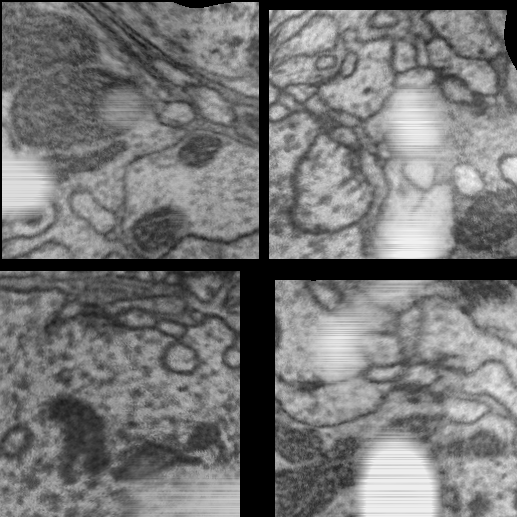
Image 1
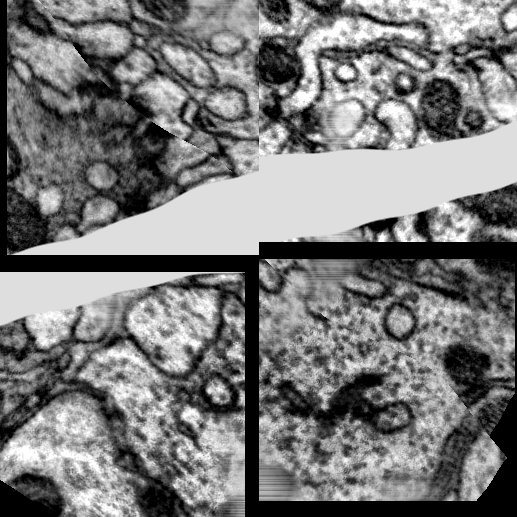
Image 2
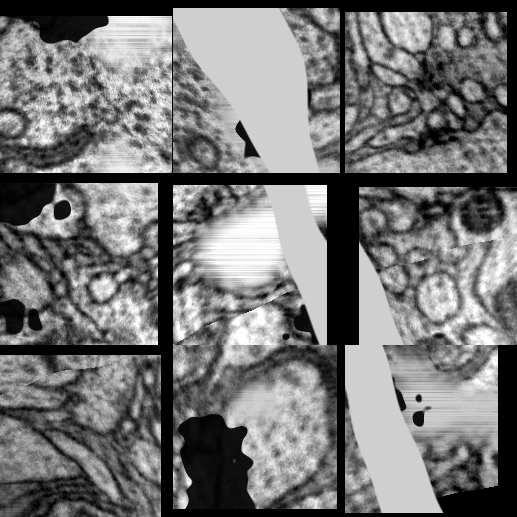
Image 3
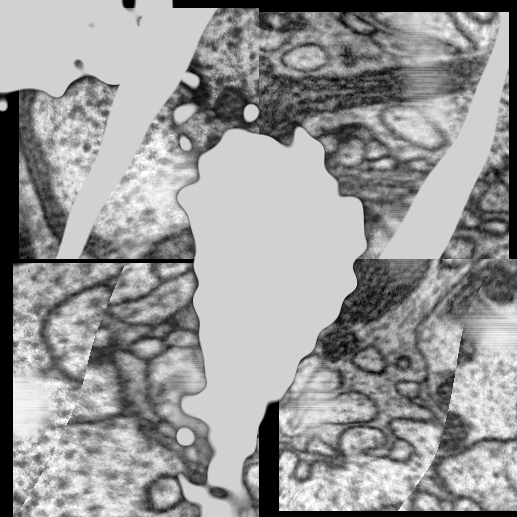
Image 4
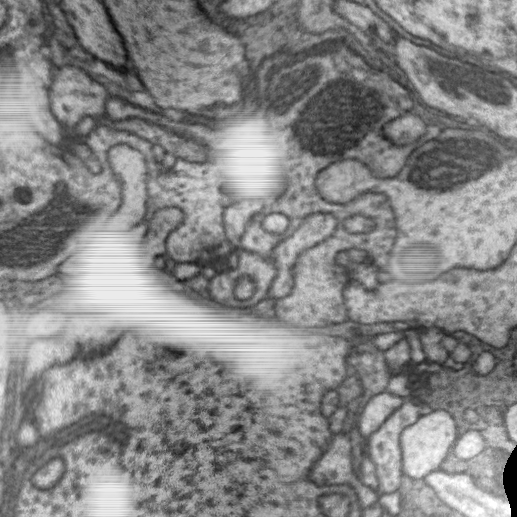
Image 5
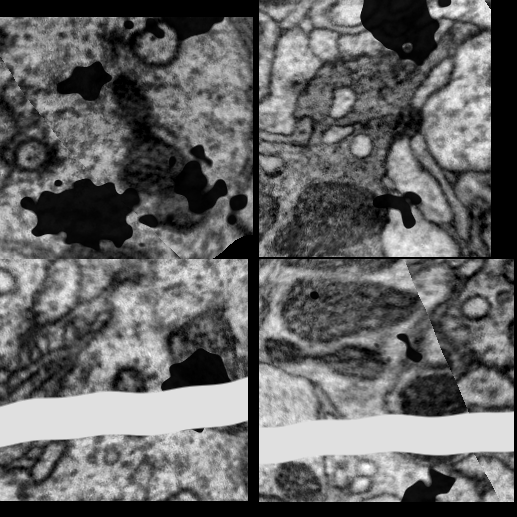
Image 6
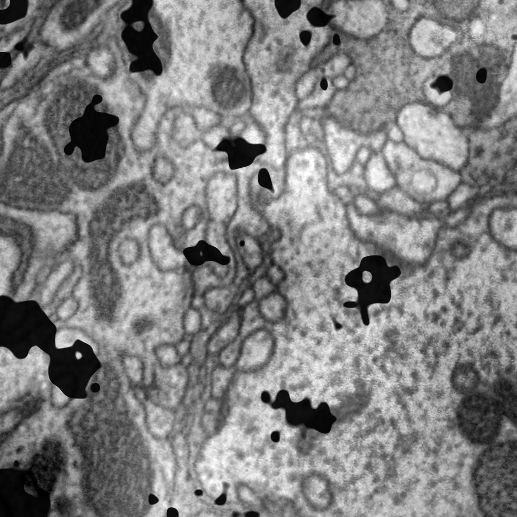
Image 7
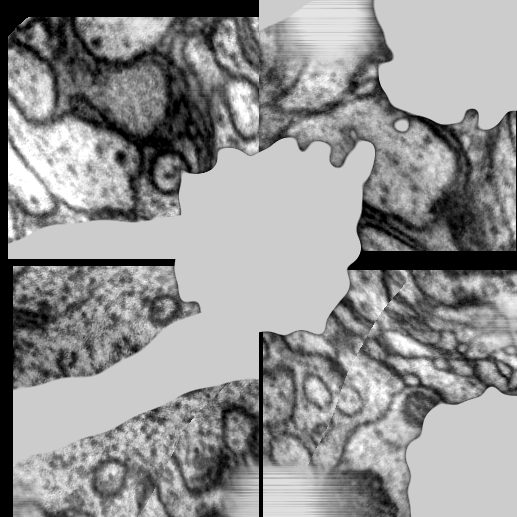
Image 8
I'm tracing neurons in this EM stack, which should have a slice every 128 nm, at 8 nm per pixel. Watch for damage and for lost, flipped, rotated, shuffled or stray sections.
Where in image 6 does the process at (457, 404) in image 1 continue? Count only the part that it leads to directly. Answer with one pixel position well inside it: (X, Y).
(468, 270)

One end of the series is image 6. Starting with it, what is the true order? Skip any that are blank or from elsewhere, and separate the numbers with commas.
6, 2, 1, 4, 7, 5, 3, 8

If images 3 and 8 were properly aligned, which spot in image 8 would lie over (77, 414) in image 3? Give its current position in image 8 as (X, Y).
(15, 203)

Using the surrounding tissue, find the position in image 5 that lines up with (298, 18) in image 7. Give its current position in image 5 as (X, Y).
(504, 307)

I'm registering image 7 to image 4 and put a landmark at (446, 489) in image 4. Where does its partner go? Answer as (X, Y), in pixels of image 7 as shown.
(281, 104)

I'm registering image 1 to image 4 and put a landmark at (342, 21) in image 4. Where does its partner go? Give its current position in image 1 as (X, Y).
(409, 388)

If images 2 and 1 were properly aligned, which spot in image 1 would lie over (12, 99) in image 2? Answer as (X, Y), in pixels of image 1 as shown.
(514, 130)

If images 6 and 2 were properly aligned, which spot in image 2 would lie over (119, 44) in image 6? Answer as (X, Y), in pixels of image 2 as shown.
(356, 392)

